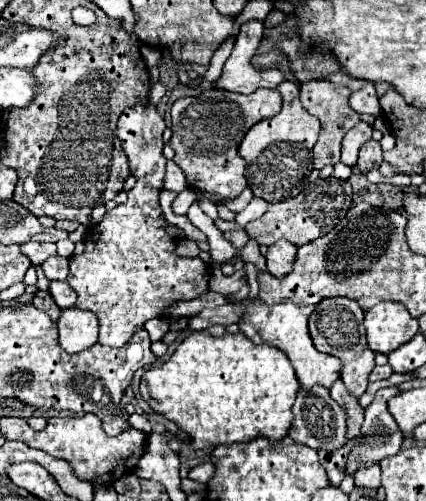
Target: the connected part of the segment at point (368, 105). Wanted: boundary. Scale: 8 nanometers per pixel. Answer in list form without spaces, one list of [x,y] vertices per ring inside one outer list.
[[[366,83],[360,91],[352,93],[350,97],[350,105],[356,113],[370,113],[374,117],[378,117],[382,111],[380,111],[380,105],[378,105],[378,97],[376,97],[376,91],[374,91],[374,83]]]

